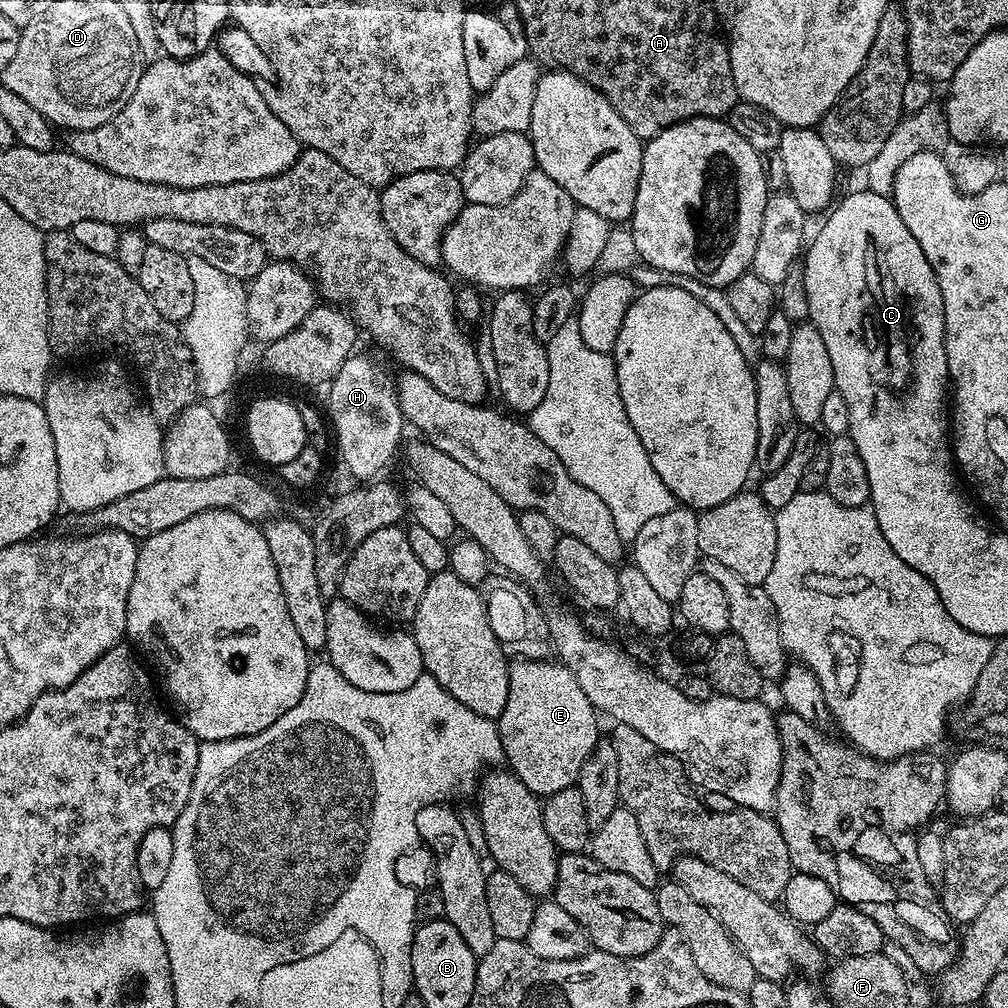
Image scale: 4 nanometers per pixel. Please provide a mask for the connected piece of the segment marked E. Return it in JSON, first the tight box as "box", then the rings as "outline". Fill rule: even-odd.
{"box":[498,659,602,798],"outline":[[[517,659],[508,669],[508,677],[510,690],[506,706],[498,718],[500,741],[504,747],[507,767],[538,798],[547,798],[558,794],[558,790],[573,787],[580,779],[580,771],[586,758],[590,758],[590,754],[602,739],[600,728],[596,725],[598,713],[595,706],[590,698],[586,698],[582,686],[578,686],[578,678],[574,678],[572,671],[555,659]]]}

